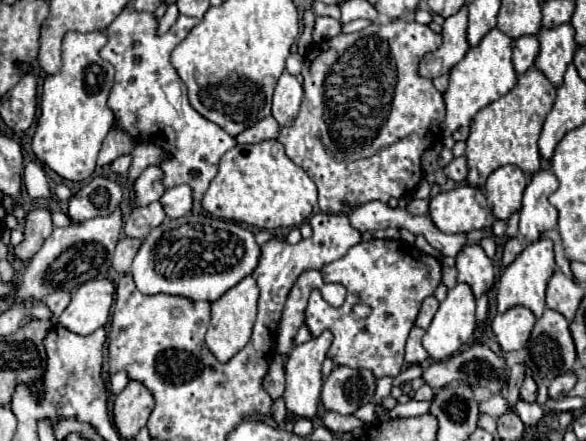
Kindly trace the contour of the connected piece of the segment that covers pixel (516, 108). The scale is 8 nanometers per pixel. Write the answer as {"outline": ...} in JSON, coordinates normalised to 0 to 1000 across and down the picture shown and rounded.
{"outline":[[[899,156],[886,170],[882,193],[855,224],[824,243],[800,283],[797,311],[797,379],[800,397],[797,410],[807,424],[824,424],[828,406],[838,388],[855,374],[882,374],[896,392],[913,392],[923,383],[923,351],[920,351],[920,302],[930,274],[930,261],[940,252],[947,229],[947,193],[916,156]]]}

